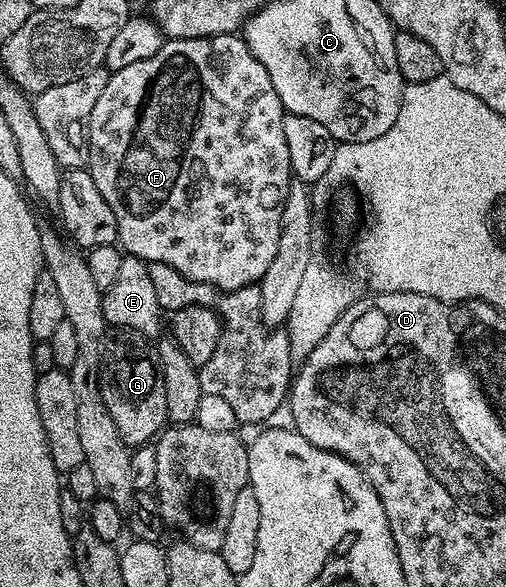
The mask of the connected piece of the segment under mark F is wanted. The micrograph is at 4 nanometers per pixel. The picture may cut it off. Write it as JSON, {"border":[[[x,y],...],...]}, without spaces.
{"border":[[[235,34],[167,40],[161,50],[153,54],[153,58],[145,58],[145,62],[137,62],[133,66],[125,66],[125,70],[111,73],[89,118],[89,171],[93,182],[97,182],[97,190],[101,190],[101,198],[109,202],[109,210],[113,210],[113,218],[117,218],[118,243],[122,251],[138,260],[165,262],[165,266],[173,266],[173,270],[185,278],[193,282],[205,282],[219,292],[236,292],[250,284],[258,284],[277,254],[277,238],[281,238],[281,210],[293,179],[289,146],[285,146],[284,115],[283,100],[277,98],[277,90],[273,90],[269,70],[261,66],[257,58],[253,58],[247,43]]]}

